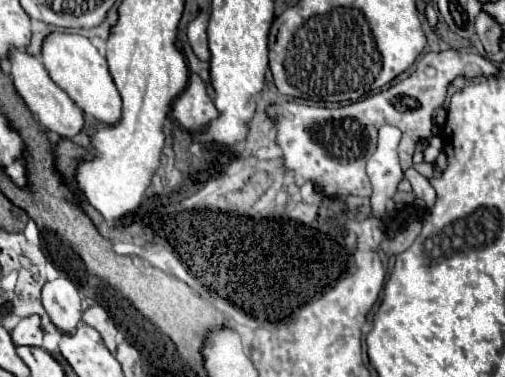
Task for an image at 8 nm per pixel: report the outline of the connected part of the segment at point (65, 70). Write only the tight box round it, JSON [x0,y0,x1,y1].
[41,32,121,124]

